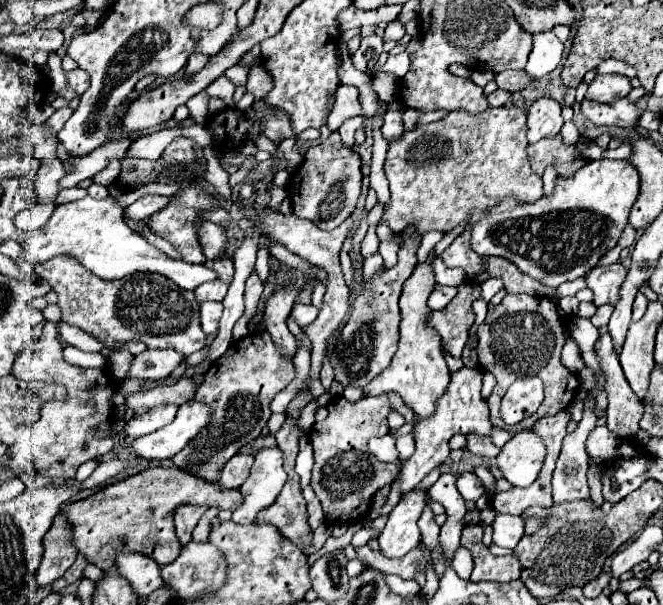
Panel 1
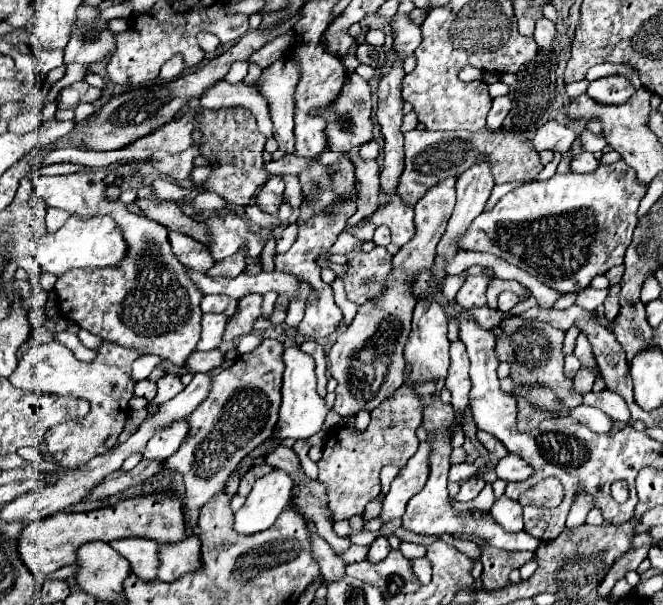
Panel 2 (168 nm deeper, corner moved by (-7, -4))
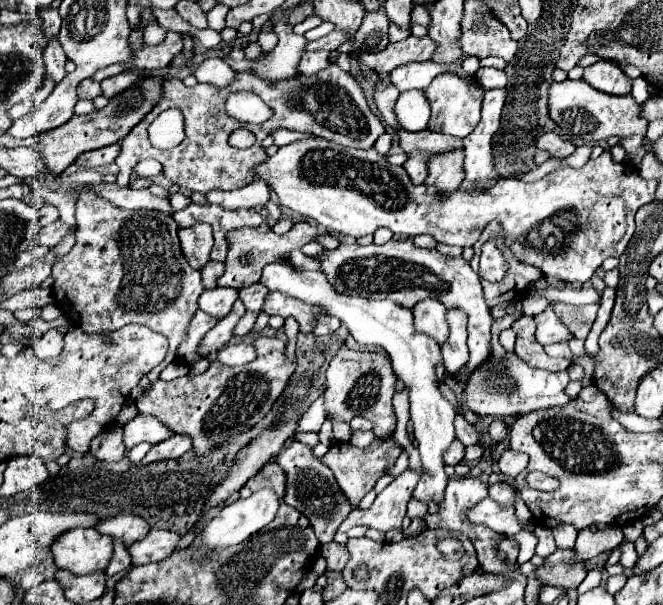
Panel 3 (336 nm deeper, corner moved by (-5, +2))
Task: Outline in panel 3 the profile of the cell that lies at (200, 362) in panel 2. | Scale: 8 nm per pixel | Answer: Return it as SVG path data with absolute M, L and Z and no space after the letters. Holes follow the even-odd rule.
M227 344L221 350L217 350L217 360L227 366L239 366L255 360L255 352L251 344Z

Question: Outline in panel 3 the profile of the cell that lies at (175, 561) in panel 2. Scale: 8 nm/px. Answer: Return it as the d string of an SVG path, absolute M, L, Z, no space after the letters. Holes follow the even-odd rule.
M151 528L149 536L145 536L145 540L141 540L141 544L133 544L133 548L129 548L133 566L143 566L143 564L161 562L161 560L169 558L175 552L179 540L181 540L181 536L175 532Z

